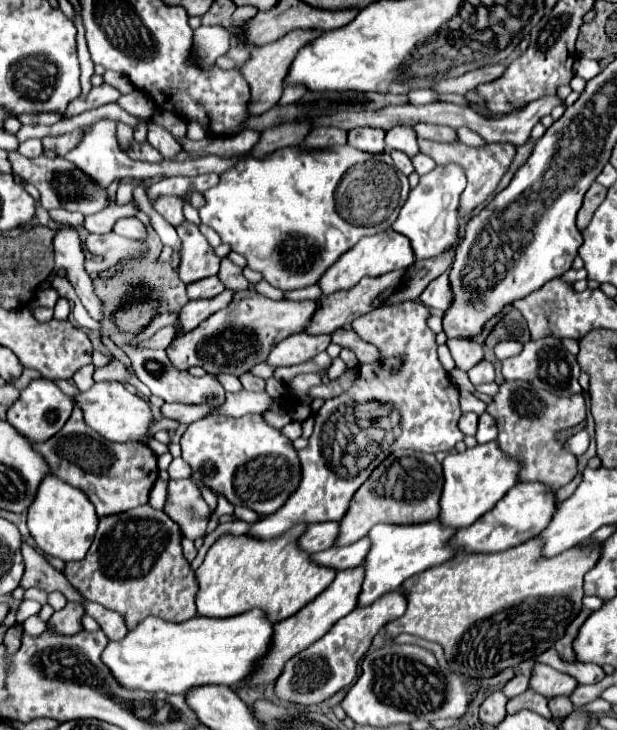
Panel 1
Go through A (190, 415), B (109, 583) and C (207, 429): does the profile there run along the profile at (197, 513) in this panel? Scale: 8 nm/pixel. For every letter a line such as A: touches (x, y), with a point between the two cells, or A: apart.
A: apart
B: touches (175, 522)
C: touches (194, 482)

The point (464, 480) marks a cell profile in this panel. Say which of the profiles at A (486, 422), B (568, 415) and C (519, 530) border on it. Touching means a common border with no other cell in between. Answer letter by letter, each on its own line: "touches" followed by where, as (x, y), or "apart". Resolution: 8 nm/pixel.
A: touches (486, 442)
B: touches (512, 457)
C: touches (491, 509)

